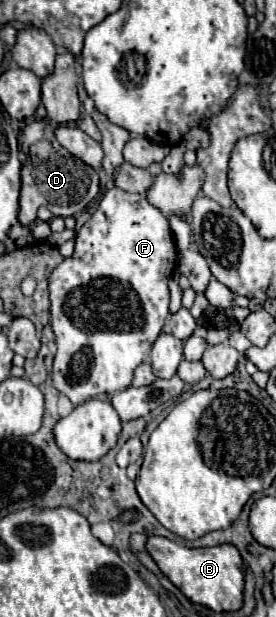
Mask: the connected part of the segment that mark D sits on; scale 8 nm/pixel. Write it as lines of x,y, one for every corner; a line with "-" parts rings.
46,120
32,122
24,128
22,148
26,150
28,162
22,168
20,214
18,214
20,224
30,226
36,220
36,210
40,206
46,206
54,216
62,218
76,216
100,192
98,172
60,146
58,140
54,138
54,128

